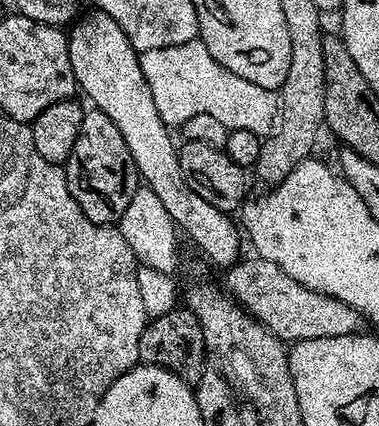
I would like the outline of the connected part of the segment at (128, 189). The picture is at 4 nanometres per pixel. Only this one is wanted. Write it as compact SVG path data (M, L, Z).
M85 109L82 128L78 128L78 140L74 140L74 148L62 169L70 196L78 200L78 208L82 208L90 221L99 226L119 223L122 212L126 212L126 204L130 204L130 196L136 191L138 175L122 132L118 132L114 120L110 120L106 112Z

